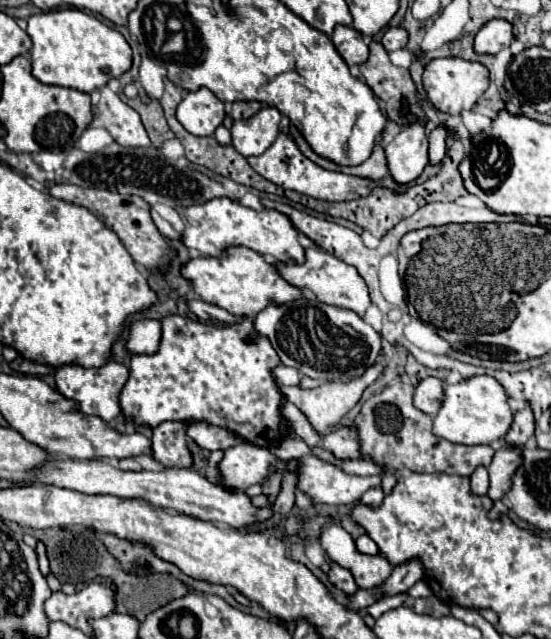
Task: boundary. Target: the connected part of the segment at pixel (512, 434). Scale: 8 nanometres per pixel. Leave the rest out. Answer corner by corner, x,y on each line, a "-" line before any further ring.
526,404
526,408
522,412
514,414
514,422
512,422
508,434
504,436
504,444
524,446
532,438
532,434
534,434
534,416

